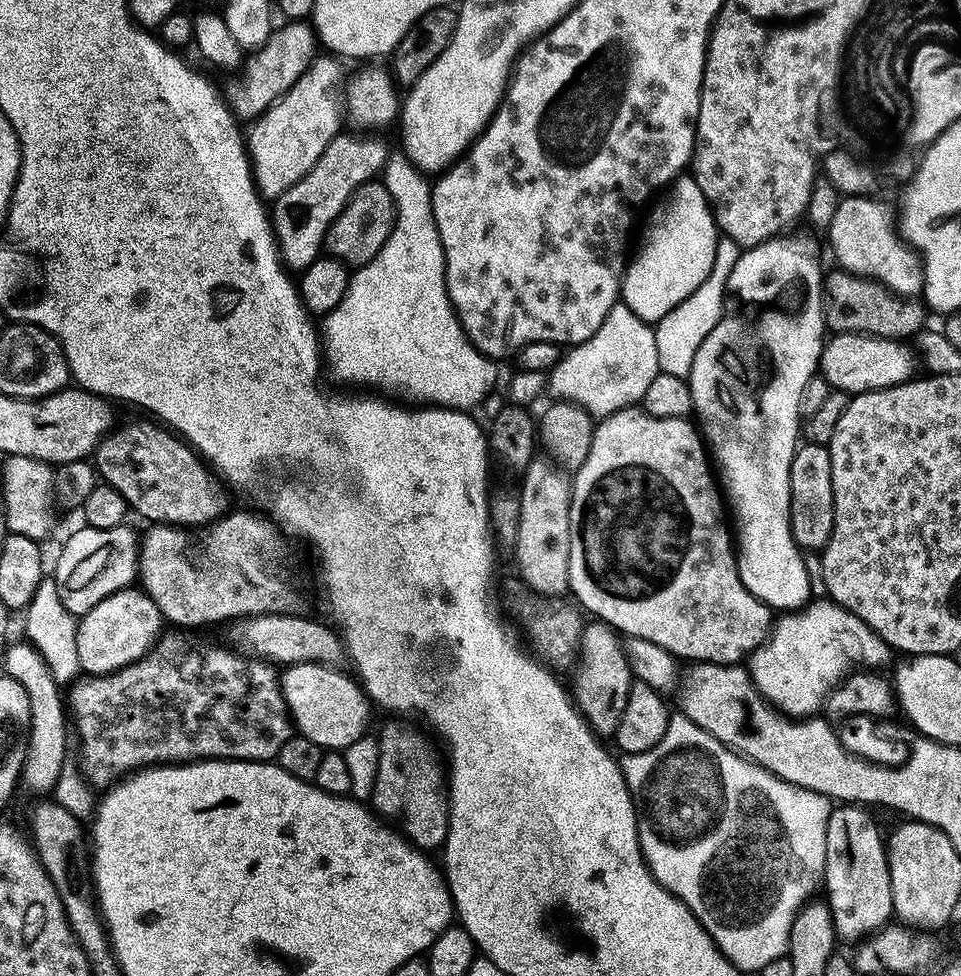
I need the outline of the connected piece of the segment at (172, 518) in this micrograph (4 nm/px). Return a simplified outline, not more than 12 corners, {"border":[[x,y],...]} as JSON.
{"border":[[159,423],[116,426],[99,479],[135,515],[208,526],[221,481]]}

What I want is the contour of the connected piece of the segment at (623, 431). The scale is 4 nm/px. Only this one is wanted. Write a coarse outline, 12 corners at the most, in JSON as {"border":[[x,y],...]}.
{"border":[[623,408],[570,480],[575,603],[740,664],[742,582],[695,423]]}

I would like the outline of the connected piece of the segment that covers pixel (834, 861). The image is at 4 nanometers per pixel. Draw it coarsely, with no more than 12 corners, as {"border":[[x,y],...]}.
{"border":[[867,807],[826,826],[823,887],[836,935],[893,919],[886,840]]}

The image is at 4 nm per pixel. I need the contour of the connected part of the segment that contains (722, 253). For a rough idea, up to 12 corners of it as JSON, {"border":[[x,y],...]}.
{"border":[[720,238],[709,277],[654,324],[660,371],[687,377],[724,312],[740,245]]}

